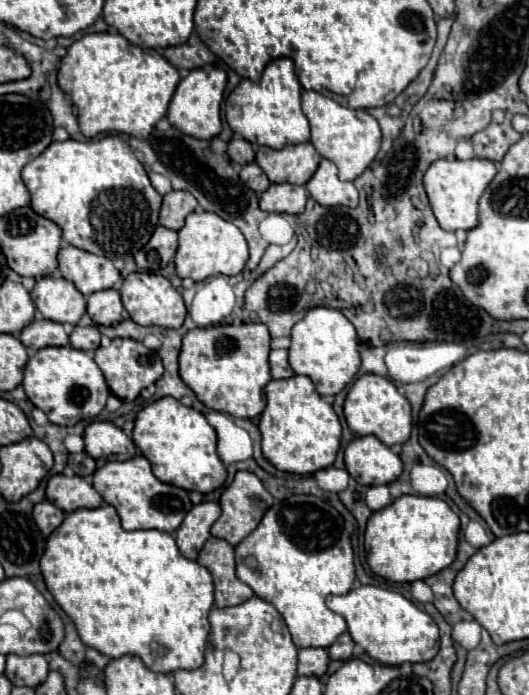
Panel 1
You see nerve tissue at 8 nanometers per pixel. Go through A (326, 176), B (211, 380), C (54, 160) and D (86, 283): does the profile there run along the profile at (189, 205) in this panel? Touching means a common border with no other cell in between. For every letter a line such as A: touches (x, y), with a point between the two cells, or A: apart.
A: apart
B: apart
C: touches (160, 209)
D: apart

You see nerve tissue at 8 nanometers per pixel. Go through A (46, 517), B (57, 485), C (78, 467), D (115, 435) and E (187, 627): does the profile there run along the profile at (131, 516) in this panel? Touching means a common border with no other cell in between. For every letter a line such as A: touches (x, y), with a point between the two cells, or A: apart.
A: apart
B: touches (96, 490)
C: touches (94, 471)
D: touches (118, 459)
E: touches (134, 529)

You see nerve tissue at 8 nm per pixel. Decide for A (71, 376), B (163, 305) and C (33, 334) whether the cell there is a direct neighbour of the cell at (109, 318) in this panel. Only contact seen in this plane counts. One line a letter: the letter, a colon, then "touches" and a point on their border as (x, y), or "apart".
A: apart
B: touches (122, 302)
C: apart

